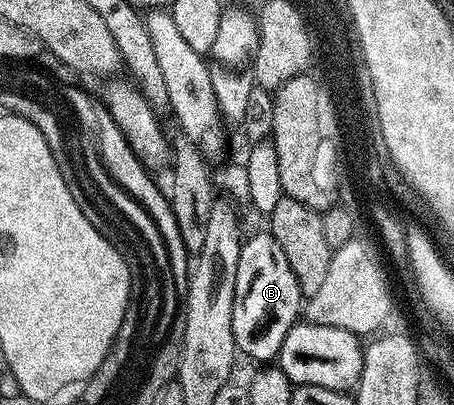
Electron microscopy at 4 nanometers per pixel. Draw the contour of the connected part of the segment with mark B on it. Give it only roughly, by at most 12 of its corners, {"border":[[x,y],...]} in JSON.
{"border":[[272,233],[242,241],[232,334],[267,364],[305,297]]}

